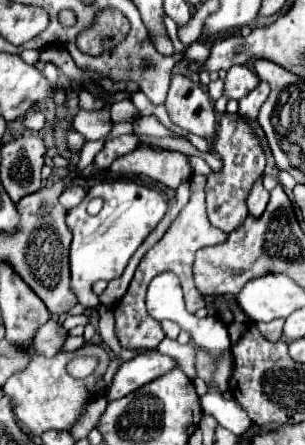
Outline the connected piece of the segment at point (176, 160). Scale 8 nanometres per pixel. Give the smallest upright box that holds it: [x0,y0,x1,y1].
[110,147,190,189]

